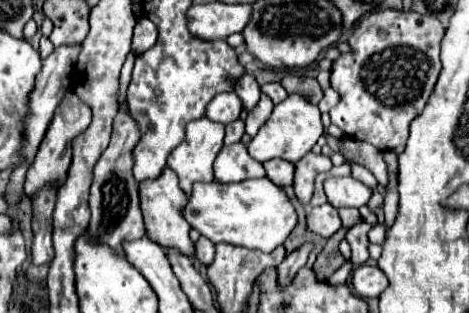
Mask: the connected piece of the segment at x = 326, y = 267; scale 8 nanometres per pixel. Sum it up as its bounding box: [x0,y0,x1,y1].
[314,227,348,281]

